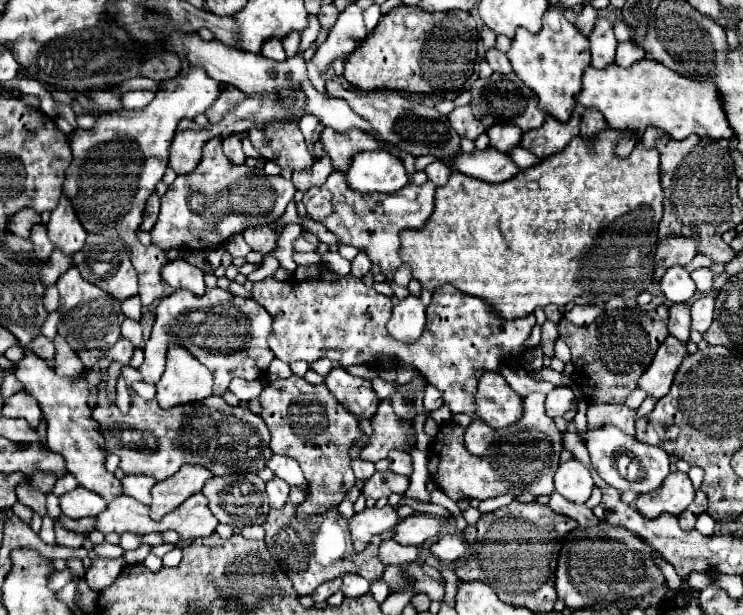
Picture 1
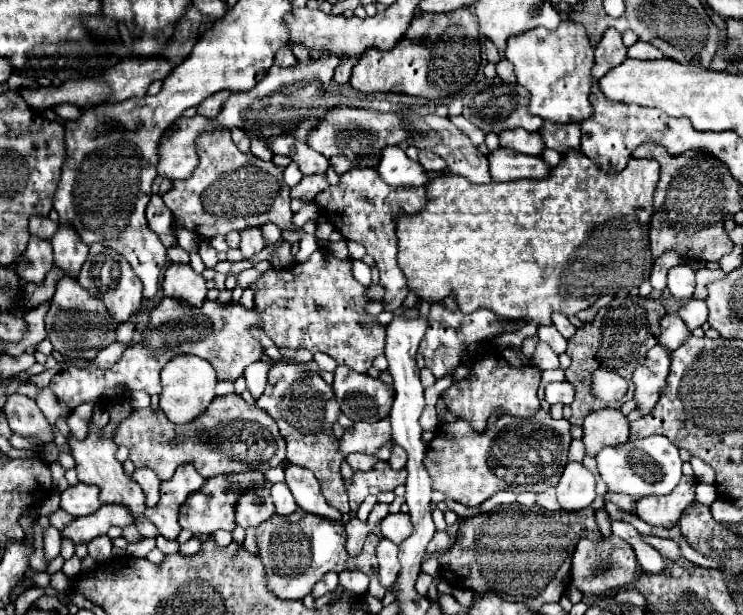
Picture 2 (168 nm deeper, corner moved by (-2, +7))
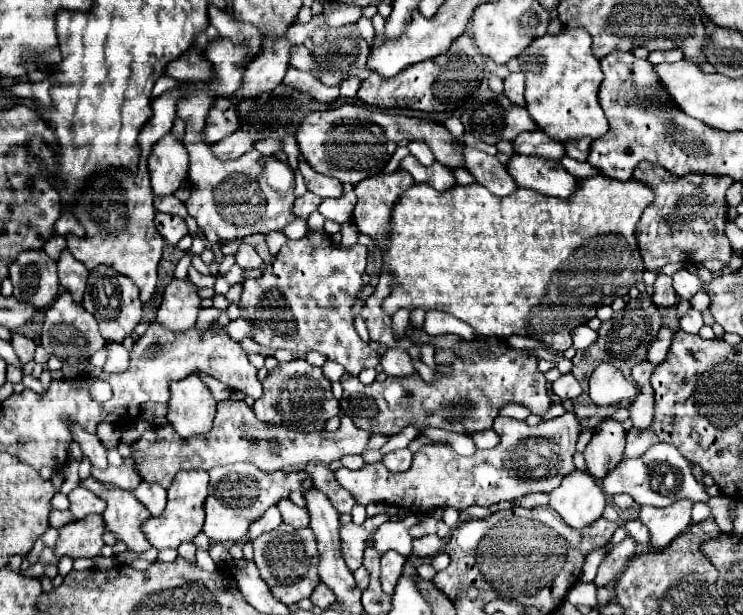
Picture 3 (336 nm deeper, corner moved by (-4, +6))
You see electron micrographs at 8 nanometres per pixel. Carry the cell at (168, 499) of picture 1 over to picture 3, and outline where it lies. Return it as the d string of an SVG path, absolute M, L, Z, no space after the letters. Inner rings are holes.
M179 470L175 474L171 486L167 488L167 506L161 516L151 516L147 522L143 522L143 532L147 540L157 548L177 548L185 540L193 540L203 526L205 514L203 514L203 502L209 496L209 474L205 470Z

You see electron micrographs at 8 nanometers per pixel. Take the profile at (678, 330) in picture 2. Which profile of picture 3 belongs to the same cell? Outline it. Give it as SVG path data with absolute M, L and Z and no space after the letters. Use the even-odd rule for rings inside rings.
M661 326L655 342L649 346L649 352L647 352L647 358L653 362L653 364L661 364L671 348L671 342L673 342L673 330L667 328L667 326Z

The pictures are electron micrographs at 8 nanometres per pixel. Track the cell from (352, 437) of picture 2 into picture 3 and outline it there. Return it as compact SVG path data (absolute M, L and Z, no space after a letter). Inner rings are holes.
M223 400L217 404L217 416L211 432L207 436L179 438L169 424L151 426L143 432L139 440L131 444L131 458L135 460L137 472L147 482L159 482L163 488L169 488L173 476L181 470L201 468L211 470L213 466L225 466L235 462L247 462L259 466L263 472L275 472L285 466L299 466L305 462L333 462L341 460L347 454L363 454L367 450L371 434L359 430L349 416L341 418L341 428L337 432L295 432L285 426L271 426L255 418L253 410L245 402Z

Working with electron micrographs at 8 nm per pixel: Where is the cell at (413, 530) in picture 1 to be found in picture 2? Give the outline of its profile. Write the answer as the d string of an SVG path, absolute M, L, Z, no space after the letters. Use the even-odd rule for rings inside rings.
M397 513L397 515L387 515L381 523L381 535L393 543L401 543L409 537L409 533L413 531L413 525L409 521L409 515L405 513Z

